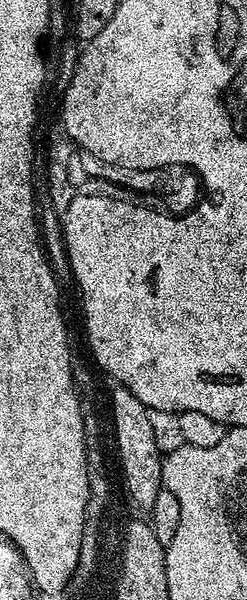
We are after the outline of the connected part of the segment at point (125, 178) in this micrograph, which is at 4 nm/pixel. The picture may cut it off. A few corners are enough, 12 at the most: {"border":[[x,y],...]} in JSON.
{"border":[[187,160],[121,166],[90,184],[94,200],[186,222],[207,204]]}

